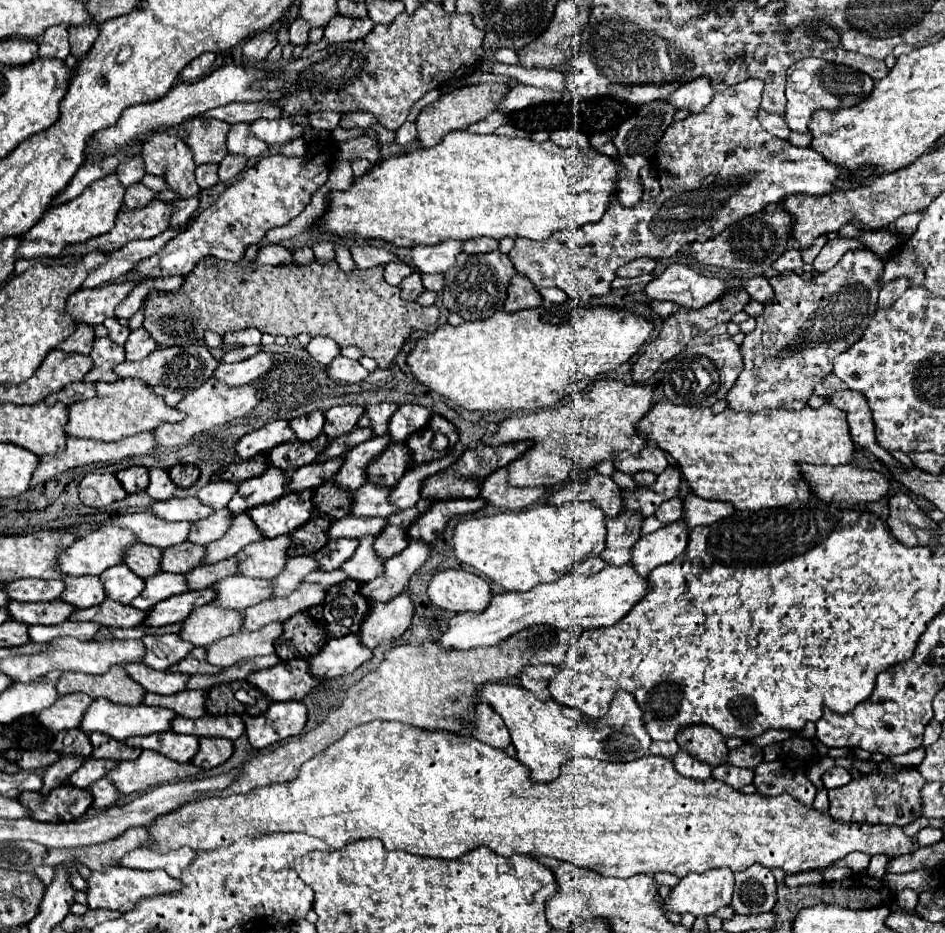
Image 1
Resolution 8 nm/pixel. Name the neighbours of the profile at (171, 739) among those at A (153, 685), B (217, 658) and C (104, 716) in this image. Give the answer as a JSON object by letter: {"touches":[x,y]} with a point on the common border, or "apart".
{"A":"apart","B":"apart","C":{"touches":[146,734]}}

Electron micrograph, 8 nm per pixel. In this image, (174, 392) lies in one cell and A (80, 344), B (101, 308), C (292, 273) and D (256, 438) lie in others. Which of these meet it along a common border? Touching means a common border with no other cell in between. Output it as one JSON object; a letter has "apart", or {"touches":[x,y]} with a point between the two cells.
{"A":"apart","B":"apart","C":{"touches":[180,345]},"D":"apart"}

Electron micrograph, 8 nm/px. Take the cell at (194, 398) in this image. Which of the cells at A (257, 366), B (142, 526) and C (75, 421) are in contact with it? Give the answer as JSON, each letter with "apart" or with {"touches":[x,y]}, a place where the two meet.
{"A":{"touches":[230,384]},"B":"apart","C":{"touches":[173,422]}}

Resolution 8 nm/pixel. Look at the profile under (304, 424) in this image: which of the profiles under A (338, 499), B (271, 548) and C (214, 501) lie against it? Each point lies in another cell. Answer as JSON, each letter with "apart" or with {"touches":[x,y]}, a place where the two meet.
{"A":"apart","B":"apart","C":"apart"}

